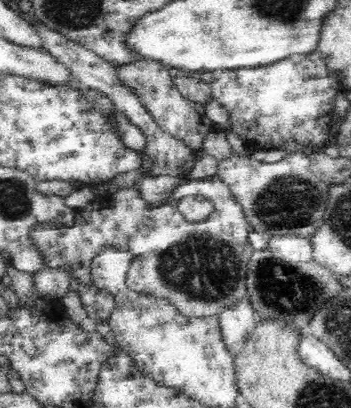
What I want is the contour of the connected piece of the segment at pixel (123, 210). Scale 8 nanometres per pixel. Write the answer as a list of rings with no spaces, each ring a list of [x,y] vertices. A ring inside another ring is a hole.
[[[217,173],[205,179],[179,177],[169,195],[165,195],[164,198],[162,196],[161,199],[145,199],[137,185],[116,189],[112,193],[96,197],[84,209],[79,209],[73,221],[74,225],[69,228],[37,227],[32,236],[38,247],[46,253],[47,266],[55,267],[68,261],[74,277],[78,278],[80,283],[78,293],[82,297],[82,305],[86,313],[95,320],[107,320],[113,305],[111,294],[97,288],[97,284],[91,279],[92,259],[105,245],[112,245],[119,251],[129,251],[133,255],[126,273],[126,284],[129,289],[168,299],[185,315],[215,315],[247,294],[248,263],[254,250],[248,240],[250,224],[242,205],[233,197],[229,184]],[[185,195],[204,195],[215,202],[215,210],[206,221],[189,223],[178,209],[179,200]]]

